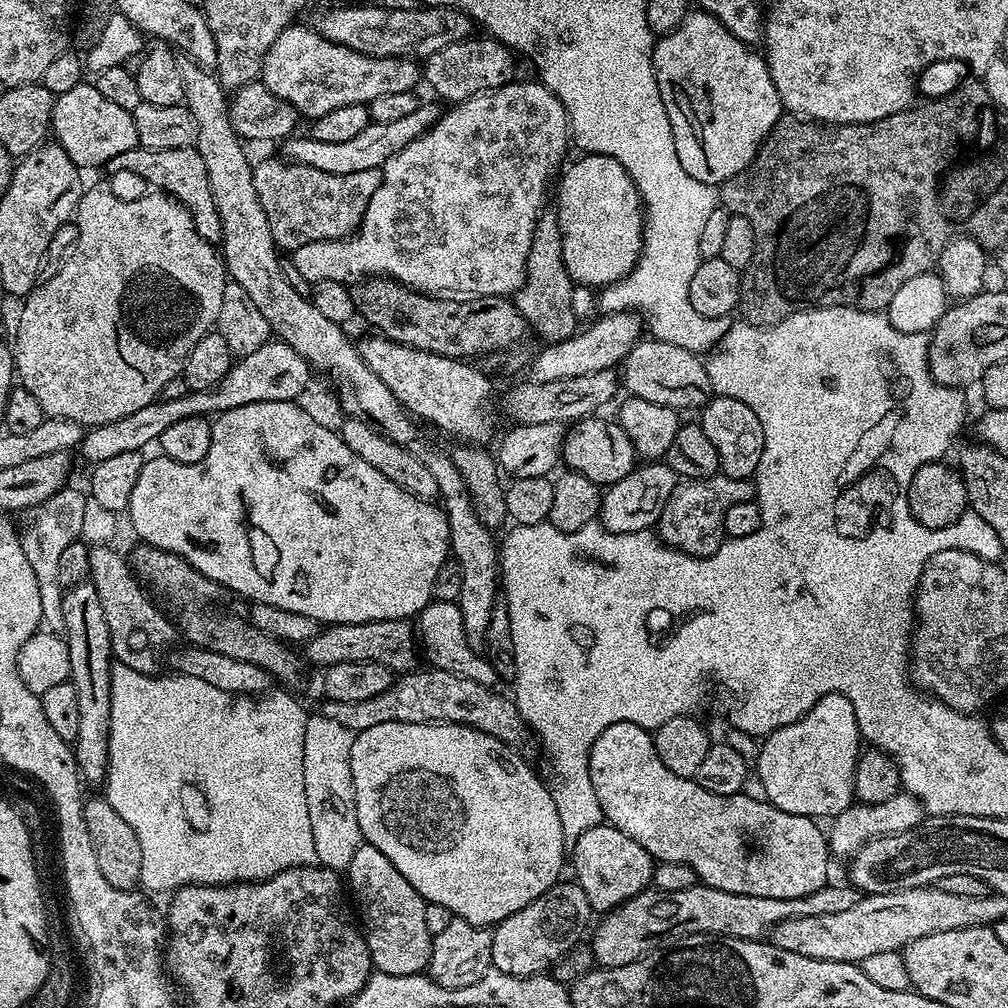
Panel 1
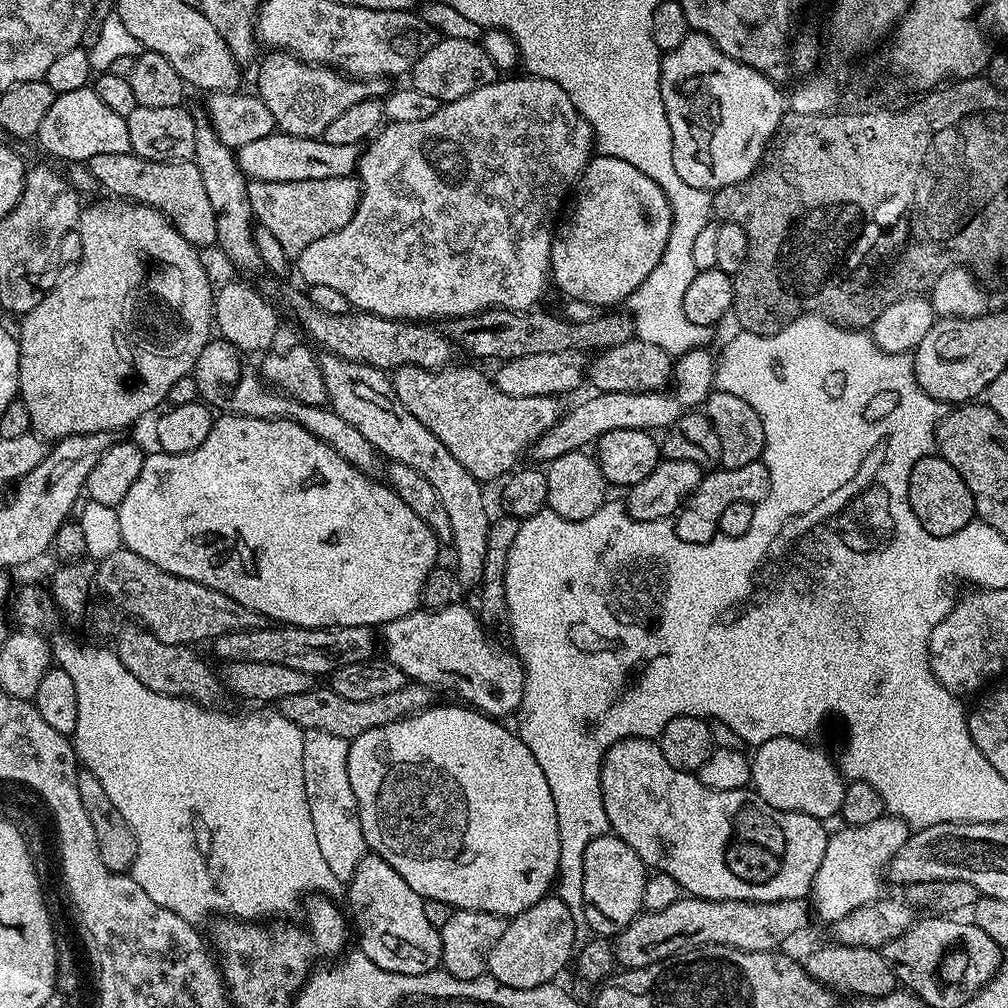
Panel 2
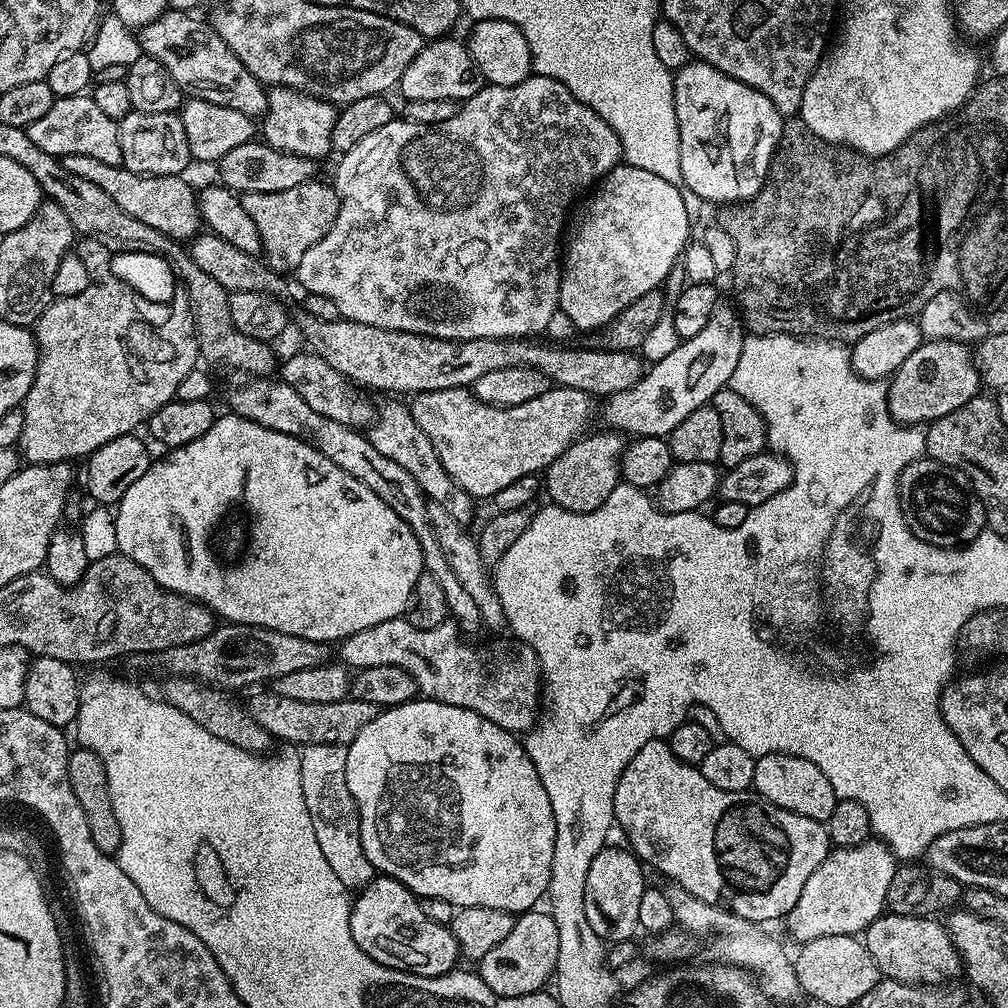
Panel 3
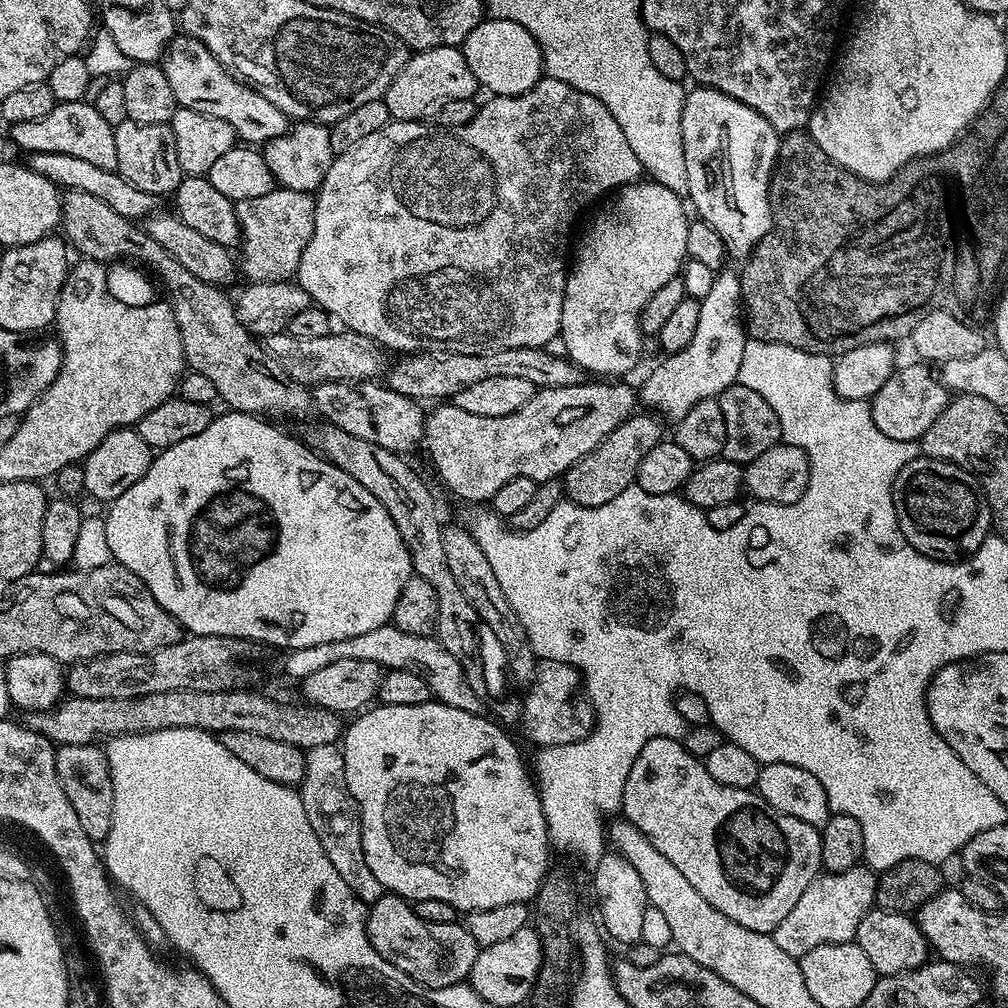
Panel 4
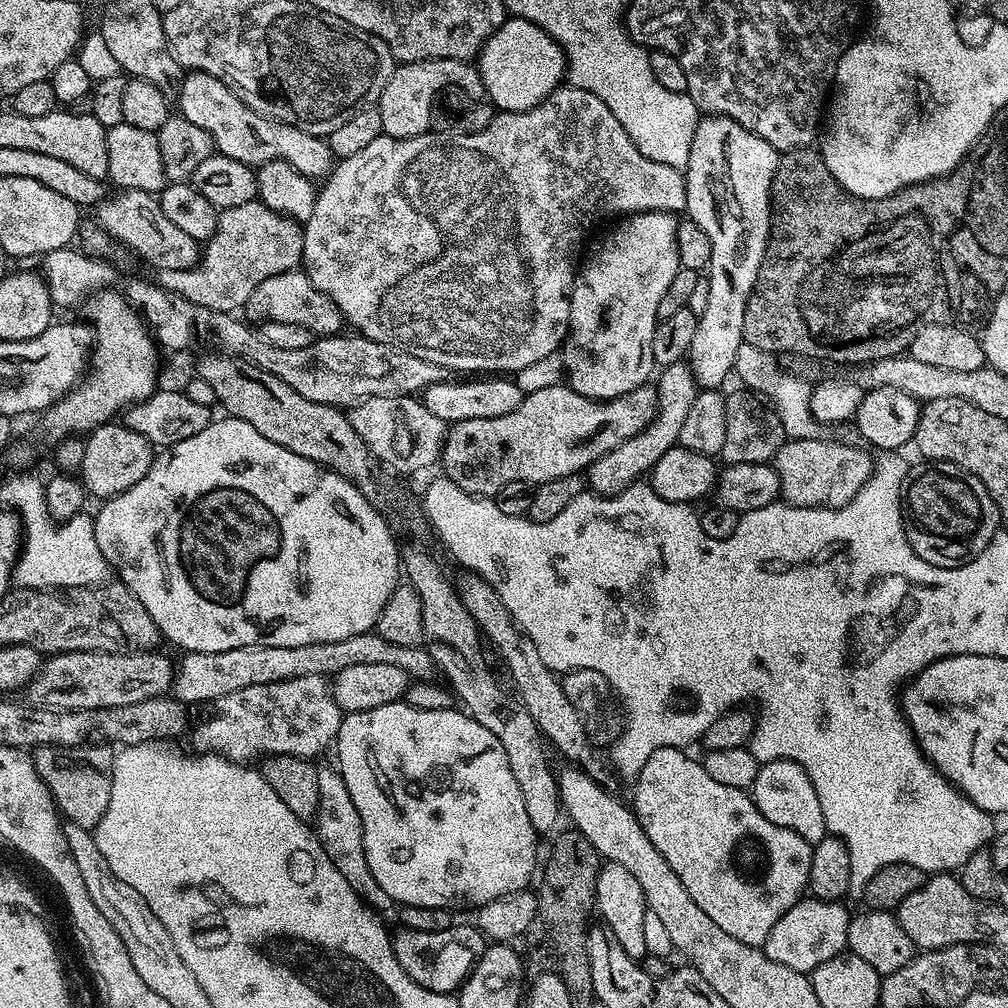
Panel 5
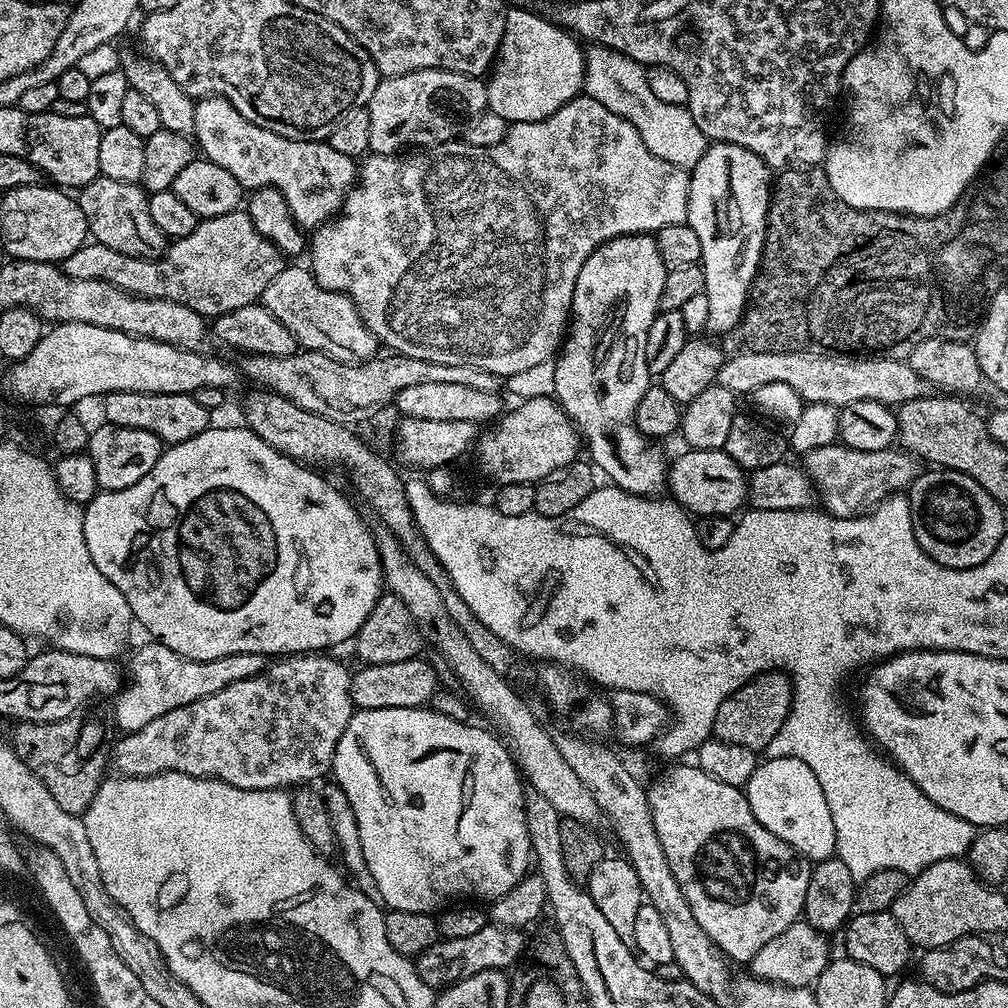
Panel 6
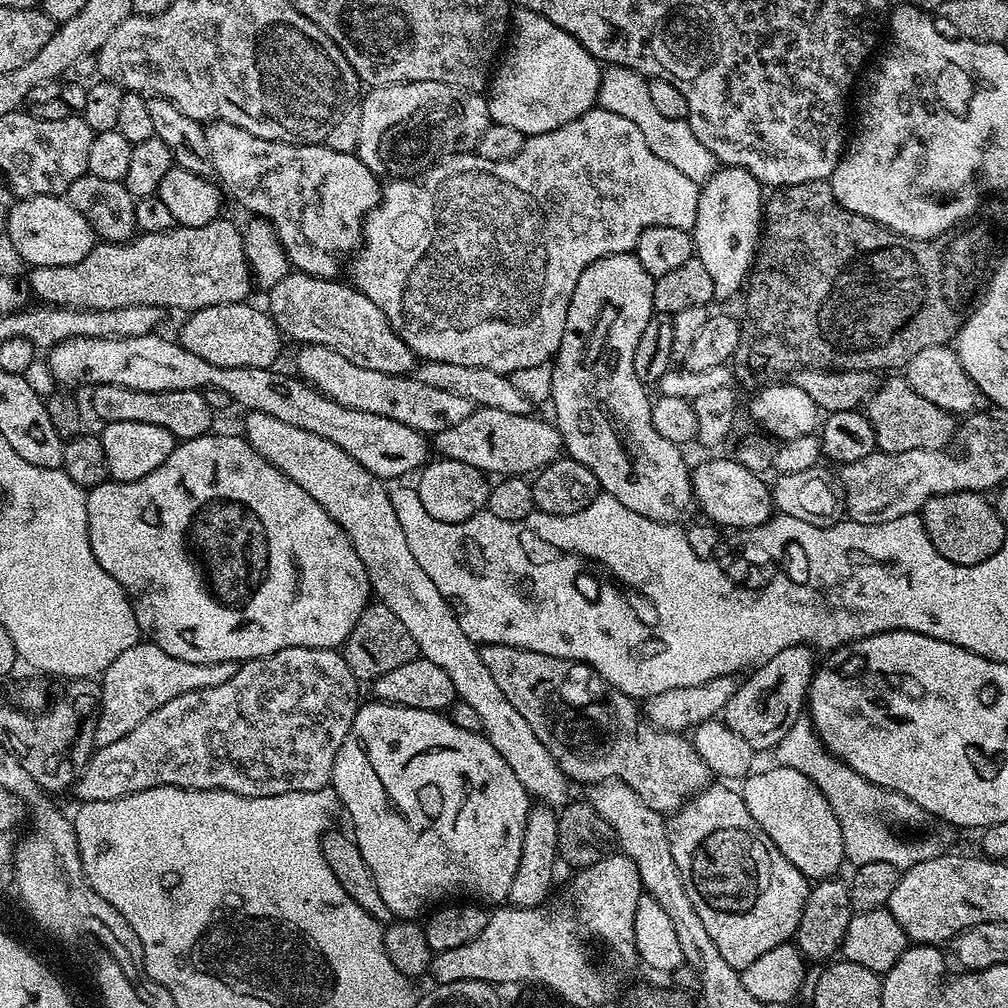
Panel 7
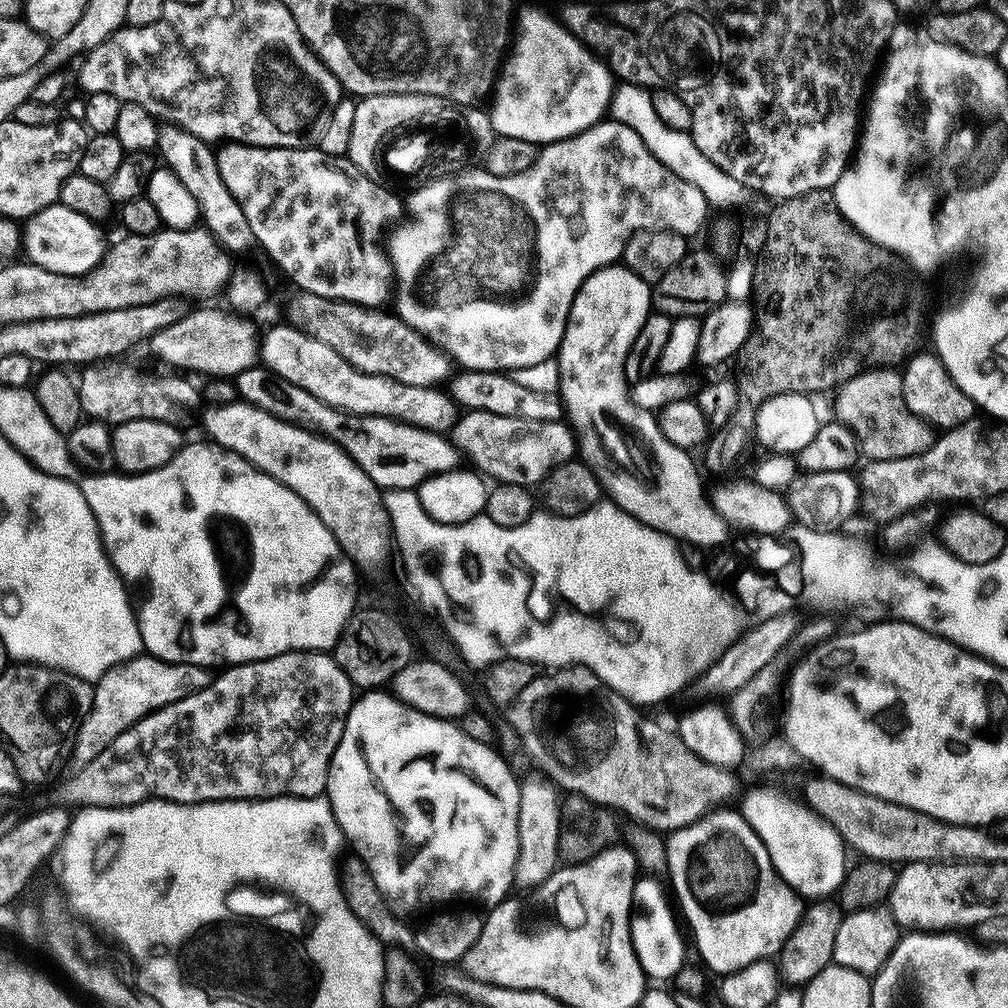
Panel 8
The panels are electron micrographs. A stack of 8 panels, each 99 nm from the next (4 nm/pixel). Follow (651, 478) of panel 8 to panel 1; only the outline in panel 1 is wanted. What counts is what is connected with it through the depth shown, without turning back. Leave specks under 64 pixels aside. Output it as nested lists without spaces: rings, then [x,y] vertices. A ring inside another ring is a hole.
[[[584,154],[579,158],[581,160],[574,161],[572,165],[569,163],[559,173],[560,185],[557,188],[555,185],[554,188],[554,211],[558,218],[558,230],[562,234],[562,262],[566,262],[570,278],[577,285],[599,290],[628,276],[638,262],[644,245],[644,202],[640,199],[640,192],[630,174],[626,174],[622,162],[609,156],[591,154]]]

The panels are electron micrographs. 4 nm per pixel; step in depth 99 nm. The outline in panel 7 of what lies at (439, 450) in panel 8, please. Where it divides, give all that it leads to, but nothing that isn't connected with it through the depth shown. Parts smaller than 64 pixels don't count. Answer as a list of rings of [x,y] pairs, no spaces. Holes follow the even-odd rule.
[[[161,334],[151,336],[139,336],[138,338],[70,338],[61,340],[47,349],[48,368],[52,376],[57,380],[57,385],[72,386],[68,384],[84,384],[95,386],[97,384],[113,384],[114,386],[126,386],[130,390],[146,390],[147,392],[169,392],[170,390],[194,390],[201,391],[205,388],[217,388],[228,396],[233,405],[244,408],[245,413],[261,412],[273,415],[281,422],[289,423],[300,430],[309,431],[319,438],[328,439],[334,446],[354,458],[370,474],[377,476],[384,482],[390,482],[395,476],[404,476],[407,472],[415,473],[424,468],[430,460],[430,444],[421,433],[416,432],[410,426],[402,426],[402,422],[394,422],[394,418],[382,418],[382,414],[370,414],[366,410],[354,410],[334,402],[328,396],[323,396],[316,391],[311,384],[297,378],[295,375],[287,376],[284,372],[276,372],[272,368],[259,368],[258,366],[214,366],[206,362],[204,358],[198,358],[198,354],[190,354],[185,348],[181,348],[175,339],[167,340]]]

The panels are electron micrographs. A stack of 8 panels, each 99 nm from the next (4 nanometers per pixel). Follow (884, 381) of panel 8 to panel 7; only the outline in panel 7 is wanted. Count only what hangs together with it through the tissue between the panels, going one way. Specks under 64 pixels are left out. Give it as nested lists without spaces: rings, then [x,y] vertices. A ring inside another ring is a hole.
[[[896,374],[893,380],[879,385],[867,401],[866,415],[876,435],[876,447],[881,452],[905,452],[906,450],[934,450],[939,452],[953,443],[958,432],[958,420],[955,415],[932,402],[926,402],[920,394],[914,394],[907,379]]]

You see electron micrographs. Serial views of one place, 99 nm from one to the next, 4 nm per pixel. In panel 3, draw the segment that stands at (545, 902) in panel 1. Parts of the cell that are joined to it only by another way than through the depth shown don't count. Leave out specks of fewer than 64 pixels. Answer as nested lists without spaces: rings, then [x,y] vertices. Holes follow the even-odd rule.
[[[529,910],[519,913],[514,930],[478,962],[478,974],[486,986],[499,996],[521,996],[539,992],[553,979],[558,962],[558,926],[555,916],[547,911]]]

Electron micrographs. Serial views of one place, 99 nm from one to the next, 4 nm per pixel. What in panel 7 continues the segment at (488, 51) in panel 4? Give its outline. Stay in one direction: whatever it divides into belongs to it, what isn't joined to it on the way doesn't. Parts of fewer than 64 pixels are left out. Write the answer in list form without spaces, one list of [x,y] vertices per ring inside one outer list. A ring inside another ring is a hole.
[[[515,9],[502,55],[486,88],[489,117],[502,126],[514,126],[525,137],[554,130],[597,103],[601,71],[601,65],[566,30],[558,30],[530,10]]]

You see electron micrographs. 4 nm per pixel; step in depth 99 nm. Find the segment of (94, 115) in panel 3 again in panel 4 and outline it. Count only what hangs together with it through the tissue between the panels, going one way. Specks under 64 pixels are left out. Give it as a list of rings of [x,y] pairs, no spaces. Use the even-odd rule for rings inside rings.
[[[83,99],[78,102],[57,103],[46,118],[35,122],[18,122],[11,125],[10,139],[21,153],[49,152],[50,154],[71,154],[99,166],[102,170],[116,171],[118,154],[114,147],[115,127],[102,114],[98,114],[95,104],[88,104]]]

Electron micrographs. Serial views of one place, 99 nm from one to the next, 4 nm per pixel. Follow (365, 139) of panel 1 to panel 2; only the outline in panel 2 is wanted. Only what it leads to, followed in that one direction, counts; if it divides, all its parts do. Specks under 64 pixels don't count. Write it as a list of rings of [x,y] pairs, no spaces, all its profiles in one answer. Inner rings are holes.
[[[279,130],[258,142],[235,149],[236,161],[249,180],[262,182],[310,182],[314,178],[342,178],[358,168],[357,146],[333,146],[322,138],[298,138]]]

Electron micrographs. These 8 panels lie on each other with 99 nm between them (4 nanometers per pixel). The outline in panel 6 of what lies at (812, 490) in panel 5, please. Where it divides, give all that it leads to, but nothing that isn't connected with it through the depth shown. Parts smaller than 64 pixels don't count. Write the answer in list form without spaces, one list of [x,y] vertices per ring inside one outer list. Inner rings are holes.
[[[837,442],[818,450],[810,450],[803,457],[802,467],[813,482],[822,501],[823,511],[837,520],[849,520],[851,516],[862,516],[871,512],[888,496],[903,493],[916,479],[917,461],[907,451],[896,451],[895,447],[854,450]]]

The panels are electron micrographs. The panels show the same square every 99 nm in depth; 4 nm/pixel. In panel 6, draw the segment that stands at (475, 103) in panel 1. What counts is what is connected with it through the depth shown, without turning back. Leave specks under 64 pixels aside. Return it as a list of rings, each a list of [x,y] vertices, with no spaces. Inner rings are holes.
[[[583,94],[566,102],[566,106],[562,106],[545,120],[512,124],[502,142],[494,146],[449,142],[395,156],[372,154],[363,163],[359,165],[358,179],[345,196],[344,205],[339,212],[327,224],[321,224],[311,233],[312,277],[326,290],[334,290],[350,297],[377,341],[383,347],[384,344],[388,347],[385,349],[402,356],[422,358],[426,362],[438,362],[446,366],[478,366],[501,378],[527,370],[530,366],[551,360],[557,355],[570,323],[578,270],[595,248],[619,236],[655,234],[662,226],[682,224],[688,219],[689,173],[650,154],[650,150],[646,150],[646,142],[642,142],[638,130],[634,130],[631,122],[606,110],[602,102],[594,102],[594,98]]]

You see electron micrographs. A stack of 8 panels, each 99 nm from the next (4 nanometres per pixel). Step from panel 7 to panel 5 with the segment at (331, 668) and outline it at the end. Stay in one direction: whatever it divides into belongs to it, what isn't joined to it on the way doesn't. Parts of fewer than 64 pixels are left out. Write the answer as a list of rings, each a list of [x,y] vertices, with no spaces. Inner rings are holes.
[[[307,676],[306,678],[290,678],[286,682],[270,682],[266,686],[246,686],[246,690],[234,690],[234,694],[226,694],[226,698],[215,701],[214,708],[216,713],[213,716],[208,716],[196,729],[192,732],[192,744],[197,753],[200,754],[215,754],[217,756],[225,756],[228,760],[237,762],[256,762],[261,758],[269,756],[300,756],[303,760],[312,760],[320,756],[324,751],[331,749],[336,743],[336,735],[340,729],[340,721],[342,713],[338,702],[334,702],[332,697],[331,683],[323,676]]]

